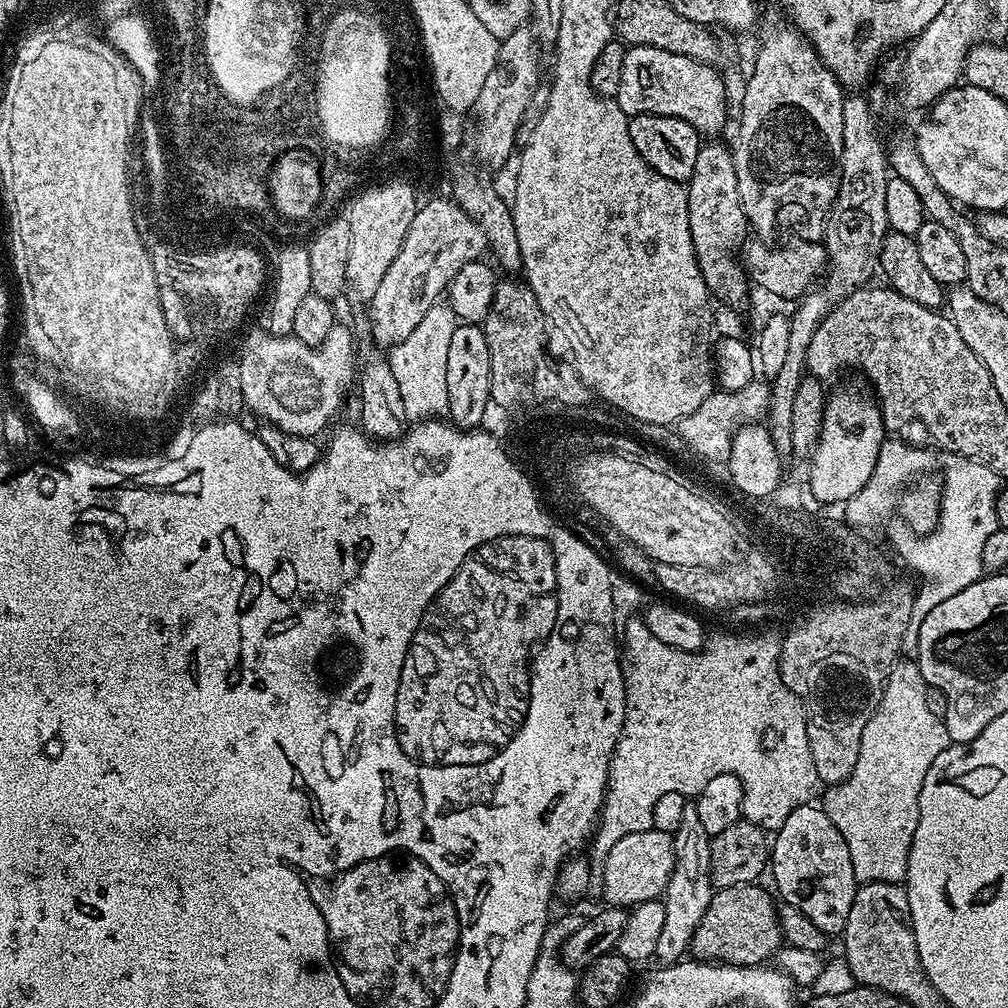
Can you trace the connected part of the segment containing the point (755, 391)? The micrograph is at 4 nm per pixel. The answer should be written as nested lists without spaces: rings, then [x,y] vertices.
[[[754,378],[748,382],[742,390],[725,392],[723,390],[713,390],[706,398],[706,402],[702,402],[702,406],[698,406],[698,410],[694,410],[694,414],[690,414],[686,418],[682,418],[678,425],[678,433],[684,439],[686,449],[694,450],[704,460],[720,460],[727,461],[730,454],[730,446],[732,445],[732,436],[741,424],[756,422],[761,419],[760,415],[764,415],[771,411],[772,390],[771,385],[762,378]]]

